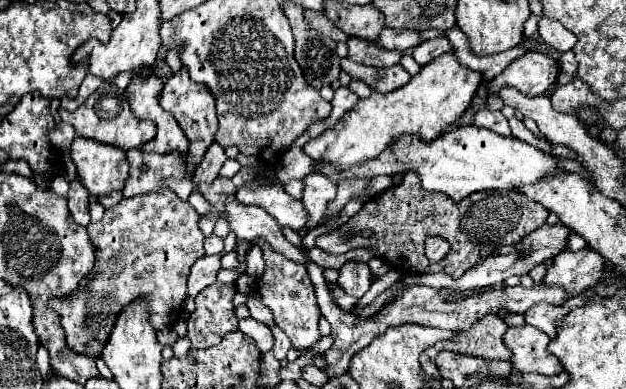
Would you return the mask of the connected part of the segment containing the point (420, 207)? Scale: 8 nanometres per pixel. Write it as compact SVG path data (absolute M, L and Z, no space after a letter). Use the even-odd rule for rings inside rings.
M407 172L401 184L391 186L389 190L373 196L347 224L345 232L329 232L319 236L315 242L321 250L331 254L345 254L353 248L371 248L377 256L385 258L393 270L403 274L431 274L447 272L453 278L465 274L465 270L479 264L483 258L491 256L493 248L517 244L523 236L545 224L549 210L539 202L529 200L517 190L501 190L497 194L477 192L461 202L451 200L445 194L425 192L419 184L415 172ZM347 230L353 230L355 236L345 240ZM369 230L371 236L363 238L361 232ZM427 236L441 236L451 244L451 252L439 264L429 262L423 254L423 242Z

